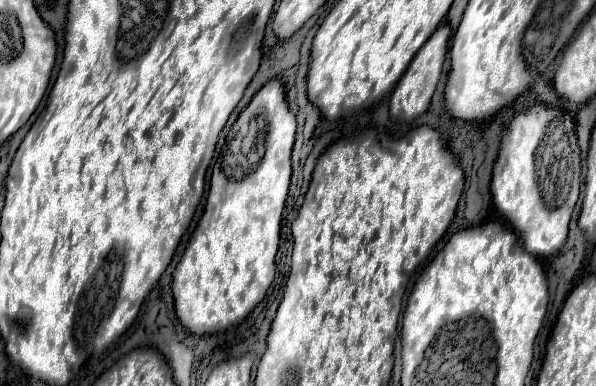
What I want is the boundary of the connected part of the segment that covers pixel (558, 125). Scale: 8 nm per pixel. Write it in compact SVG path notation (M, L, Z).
M534 101L526 111L520 111L510 121L502 135L498 157L492 171L492 201L498 213L502 213L510 225L520 231L524 249L538 257L548 257L556 253L568 235L568 223L580 193L580 147L576 141L574 117L562 109Z

